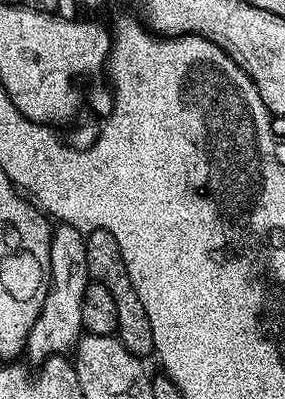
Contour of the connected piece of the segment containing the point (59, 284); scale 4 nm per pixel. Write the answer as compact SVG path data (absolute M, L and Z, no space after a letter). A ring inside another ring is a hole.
M66 225L53 227L51 237L51 281L47 301L39 311L35 325L31 325L27 355L36 361L44 361L50 355L68 356L76 348L83 334L83 293L91 282L87 269L85 235Z

